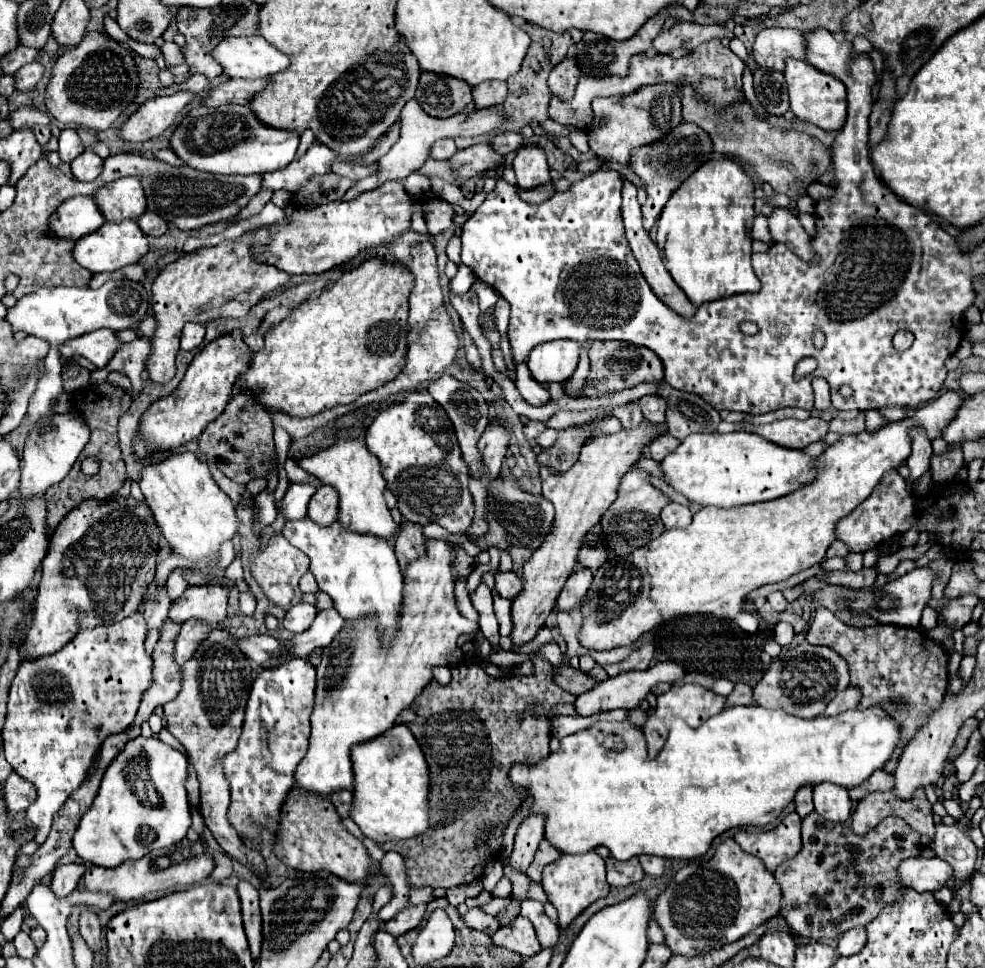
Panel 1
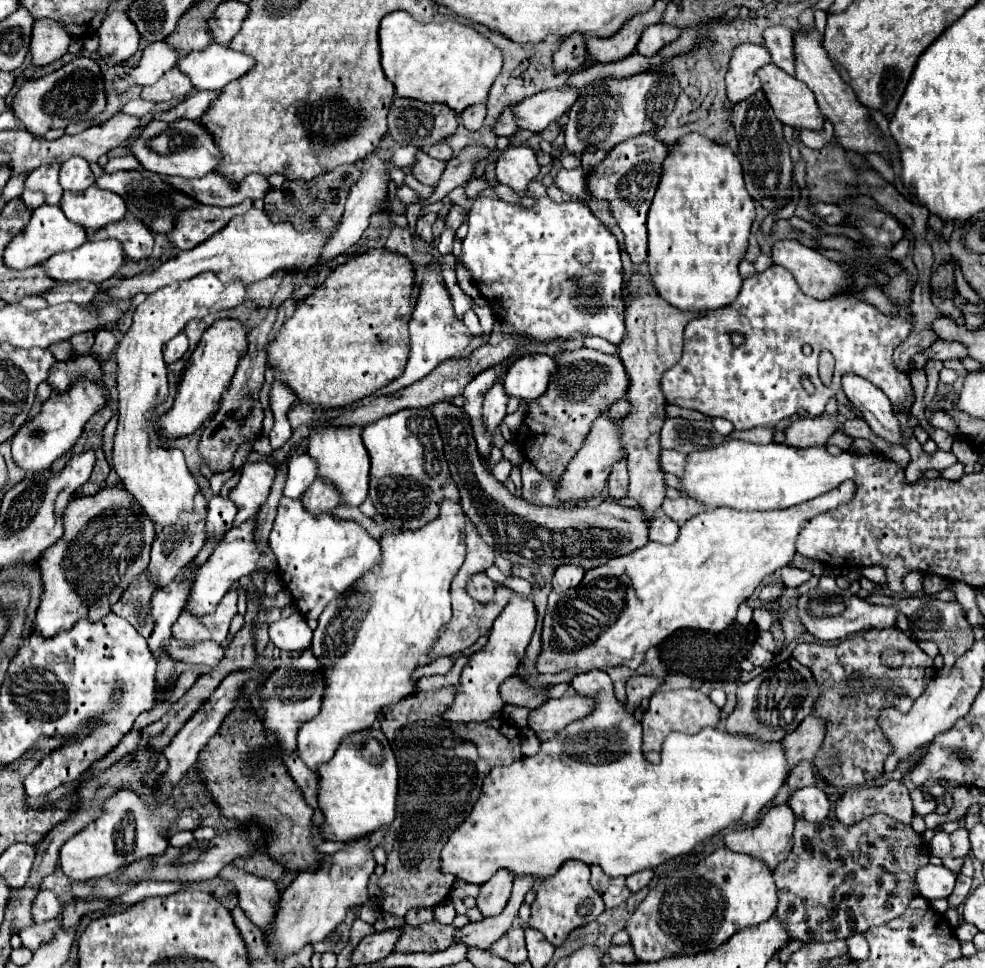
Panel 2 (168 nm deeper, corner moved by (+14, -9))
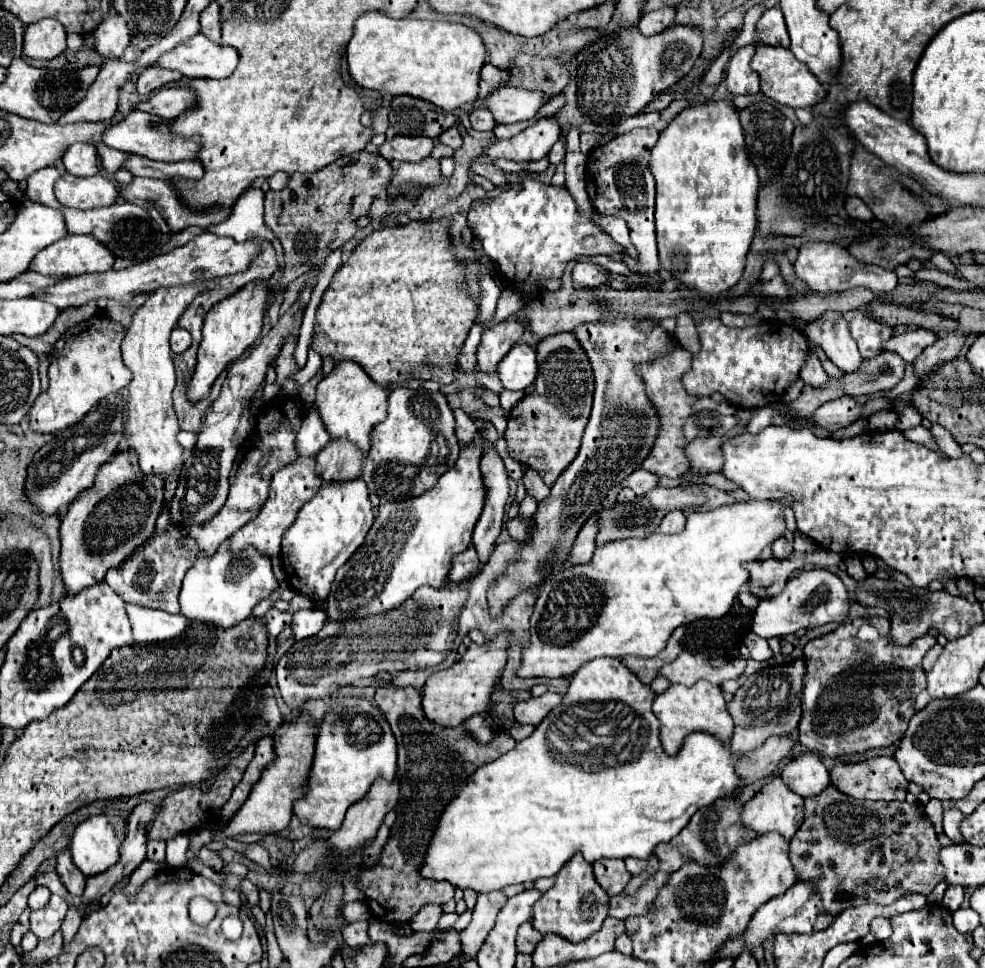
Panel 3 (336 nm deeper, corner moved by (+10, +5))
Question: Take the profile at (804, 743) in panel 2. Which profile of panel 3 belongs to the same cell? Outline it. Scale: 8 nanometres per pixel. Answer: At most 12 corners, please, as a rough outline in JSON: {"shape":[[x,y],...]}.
{"shape":[[796,734],[768,738],[740,762],[744,782],[770,776],[792,752]]}

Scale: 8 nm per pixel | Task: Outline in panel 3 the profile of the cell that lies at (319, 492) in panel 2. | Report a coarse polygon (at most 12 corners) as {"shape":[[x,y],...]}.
{"shape":[[328,442],[316,456],[324,484],[362,476],[360,454],[348,442]]}

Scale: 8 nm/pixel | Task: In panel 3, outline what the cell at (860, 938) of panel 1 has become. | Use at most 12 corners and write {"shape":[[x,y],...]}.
{"shape":[[886,918],[870,922],[870,934],[876,940],[886,940],[892,926]]}

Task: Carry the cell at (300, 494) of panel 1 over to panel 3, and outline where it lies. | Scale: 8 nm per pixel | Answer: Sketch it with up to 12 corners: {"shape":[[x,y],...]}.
{"shape":[[310,410],[296,436],[296,454],[314,458],[330,442]]}

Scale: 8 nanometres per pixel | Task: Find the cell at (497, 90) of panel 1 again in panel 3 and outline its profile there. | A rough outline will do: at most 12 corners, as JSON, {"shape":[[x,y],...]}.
{"shape":[[474,108],[470,122],[474,130],[492,130],[496,126],[492,112]]}

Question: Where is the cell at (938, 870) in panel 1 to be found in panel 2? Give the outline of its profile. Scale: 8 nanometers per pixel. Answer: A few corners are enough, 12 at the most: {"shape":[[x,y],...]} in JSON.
{"shape":[[928,864],[918,870],[920,896],[948,898],[958,874]]}

